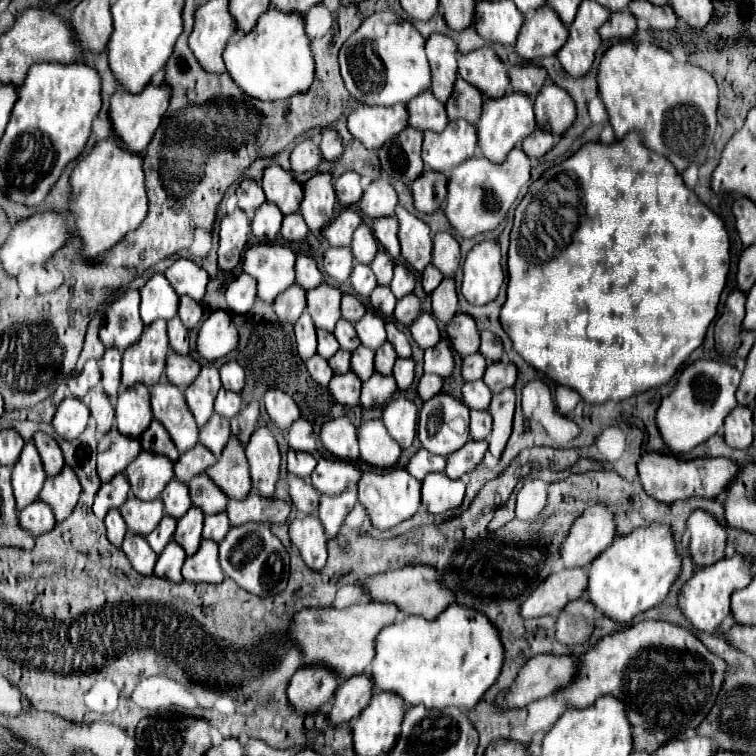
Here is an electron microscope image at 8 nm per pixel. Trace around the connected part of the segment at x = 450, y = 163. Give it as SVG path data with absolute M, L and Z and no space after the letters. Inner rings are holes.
M454 120L448 122L446 130L436 134L436 132L424 132L424 144L422 144L422 162L424 168L432 168L434 172L448 172L450 168L454 168L456 164L462 164L464 160L472 158L476 154L476 128L472 124L468 124L466 120Z

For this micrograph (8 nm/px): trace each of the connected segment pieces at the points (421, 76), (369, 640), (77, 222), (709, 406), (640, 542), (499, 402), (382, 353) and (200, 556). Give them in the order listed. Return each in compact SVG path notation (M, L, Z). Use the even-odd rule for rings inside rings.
M374 12L340 48L340 74L350 96L354 96L358 102L366 106L374 106L374 104L392 106L392 104L408 104L414 96L428 90L432 76L424 54L424 42L426 40L410 22L394 20L392 12Z
M354 604L342 610L336 608L308 608L300 610L292 618L292 640L302 652L304 664L328 664L336 676L350 678L356 674L364 674L370 670L374 660L374 640L376 634L396 620L398 608L394 604Z
M112 138L96 144L70 174L72 200L68 210L74 214L74 232L80 238L80 256L92 260L118 244L130 230L136 230L146 218L148 198L144 188L142 158L114 144Z
M696 360L680 372L674 390L662 398L656 410L656 428L670 454L682 456L710 436L722 432L724 418L736 406L740 376L742 374L734 366L716 360Z
M652 524L652 526L646 526L646 528L636 528L634 532L630 532L628 536L618 536L588 568L588 586L586 586L586 598L594 604L594 608L598 608L606 618L618 622L618 624L624 624L624 622L630 622L636 614L640 612L646 612L654 606L658 606L672 582L678 578L678 572L680 572L680 556L674 548L674 540L672 540L672 534L668 530L668 526L664 524Z
M506 388L504 392L494 394L492 402L488 406L488 410L492 414L492 434L488 438L488 452L494 458L500 458L500 454L502 454L502 450L510 438L514 402L516 402L514 388Z
M390 342L382 344L376 350L376 356L374 356L374 368L376 368L376 372L380 372L384 376L390 376L394 362L396 362L396 352L394 352L392 344Z
M202 540L198 552L186 558L182 566L182 576L188 582L220 584L224 580L224 574L218 564L218 544L212 540Z

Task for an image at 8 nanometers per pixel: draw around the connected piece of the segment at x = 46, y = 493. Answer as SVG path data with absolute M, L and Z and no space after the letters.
M70 466L62 468L60 474L46 478L44 488L40 492L40 500L52 508L56 522L62 522L72 514L74 506L78 504L78 498L80 482Z

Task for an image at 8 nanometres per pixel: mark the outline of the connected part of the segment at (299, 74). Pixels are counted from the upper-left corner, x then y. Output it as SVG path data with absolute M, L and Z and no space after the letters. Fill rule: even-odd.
M270 8L258 18L258 24L248 34L234 34L230 38L224 50L224 64L234 84L250 98L286 100L306 92L314 80L314 58L302 16Z

